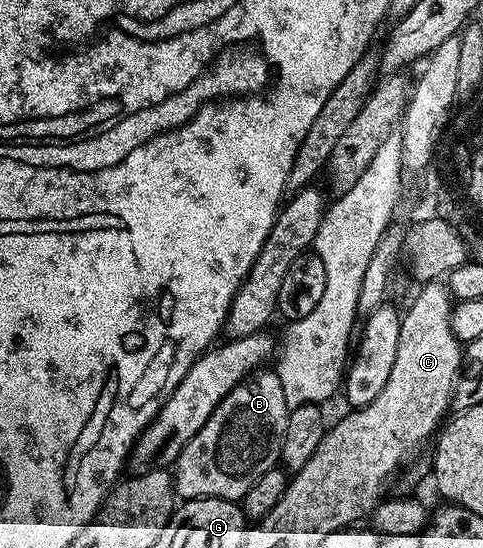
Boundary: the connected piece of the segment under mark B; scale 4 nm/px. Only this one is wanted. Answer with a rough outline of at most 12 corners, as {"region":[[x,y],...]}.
{"region":[[274,369],[238,382],[173,464],[180,499],[242,500],[280,465]]}

